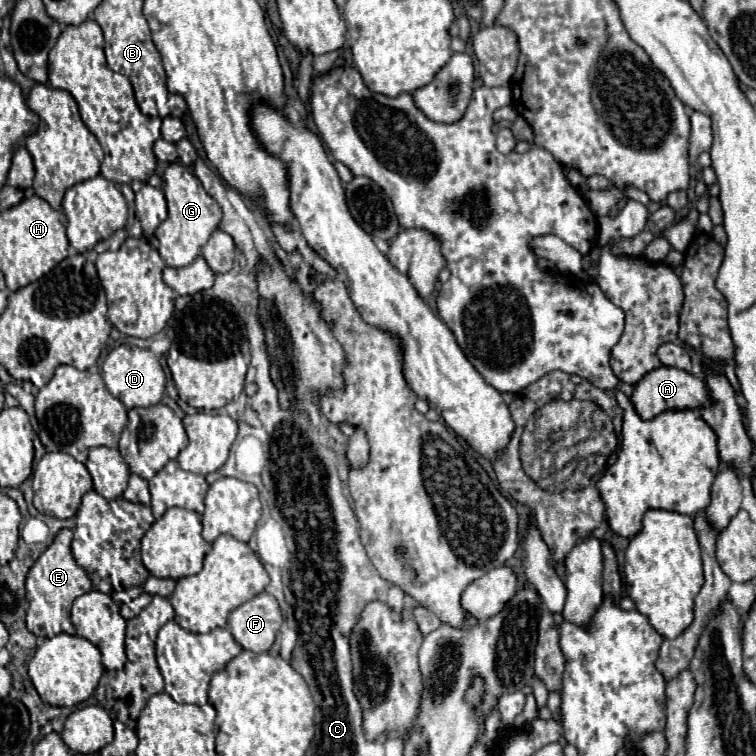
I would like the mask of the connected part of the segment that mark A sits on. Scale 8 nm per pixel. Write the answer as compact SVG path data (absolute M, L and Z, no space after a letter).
M660 366L652 372L648 372L648 376L644 376L632 392L632 404L638 412L638 416L642 420L650 420L666 410L694 410L694 408L706 408L710 406L710 392L708 386L702 378L696 378L690 372L678 370L678 368L668 368L668 366Z

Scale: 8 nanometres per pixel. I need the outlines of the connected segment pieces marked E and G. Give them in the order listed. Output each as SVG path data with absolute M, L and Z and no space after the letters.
M64 528L60 534L54 538L54 542L40 554L40 558L34 562L34 566L28 572L26 578L26 600L28 600L28 616L26 624L28 630L36 636L56 636L60 632L75 635L76 630L73 624L70 624L70 608L72 602L90 592L92 584L86 572L76 564L72 552L70 552L70 542L72 542L72 530Z
M170 164L166 168L162 178L162 192L168 200L168 218L154 232L158 240L158 252L164 258L166 266L182 268L192 264L200 256L208 236L218 228L222 220L222 210L216 200L202 188L200 180L182 164Z

